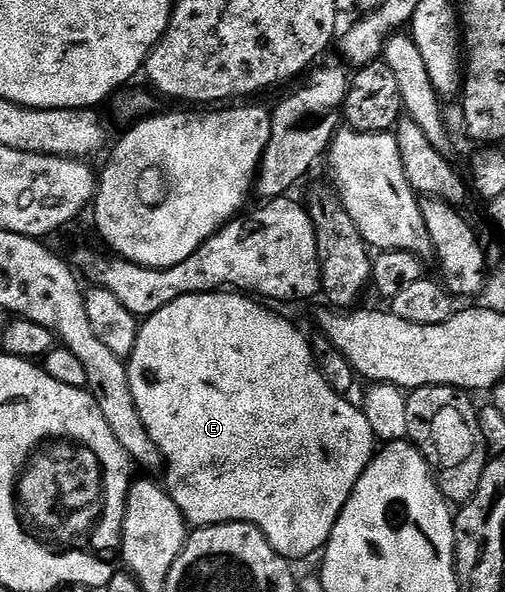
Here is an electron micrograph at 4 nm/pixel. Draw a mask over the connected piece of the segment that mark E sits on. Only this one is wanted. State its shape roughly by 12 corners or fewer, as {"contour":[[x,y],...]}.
{"contour":[[241,292],[140,323],[131,396],[190,527],[309,558],[375,453]]}

